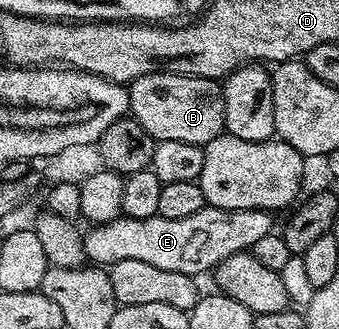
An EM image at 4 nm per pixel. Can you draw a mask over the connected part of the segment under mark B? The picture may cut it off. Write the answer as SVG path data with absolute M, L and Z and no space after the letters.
M156 70L128 83L129 114L150 134L154 142L180 140L183 144L204 147L225 133L222 83L190 74Z

